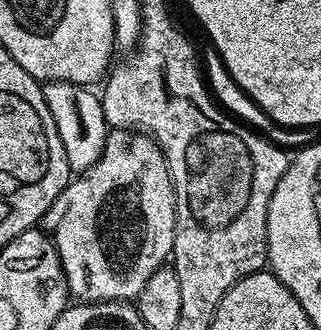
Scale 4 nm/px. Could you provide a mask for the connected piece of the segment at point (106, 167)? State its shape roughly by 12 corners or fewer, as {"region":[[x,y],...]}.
{"region":[[112,129],[53,237],[72,299],[131,302],[172,257],[150,134]]}

